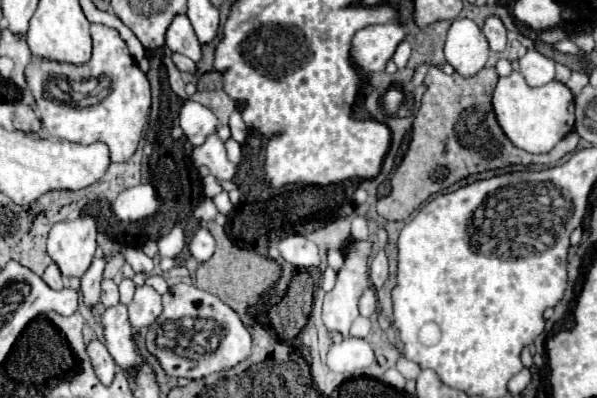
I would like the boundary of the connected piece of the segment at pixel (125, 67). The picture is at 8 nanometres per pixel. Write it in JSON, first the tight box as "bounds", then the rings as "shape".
{"bounds":[27,24,151,162],"shape":[[[91,24],[91,38],[93,38],[93,56],[89,62],[73,66],[73,64],[33,60],[27,68],[27,80],[37,100],[37,114],[43,118],[43,126],[49,132],[49,136],[77,142],[83,146],[89,146],[91,142],[103,142],[109,148],[111,162],[125,162],[135,154],[137,144],[147,126],[151,108],[149,82],[145,74],[139,70],[137,62],[131,58],[117,30],[107,28],[103,24]]]}

